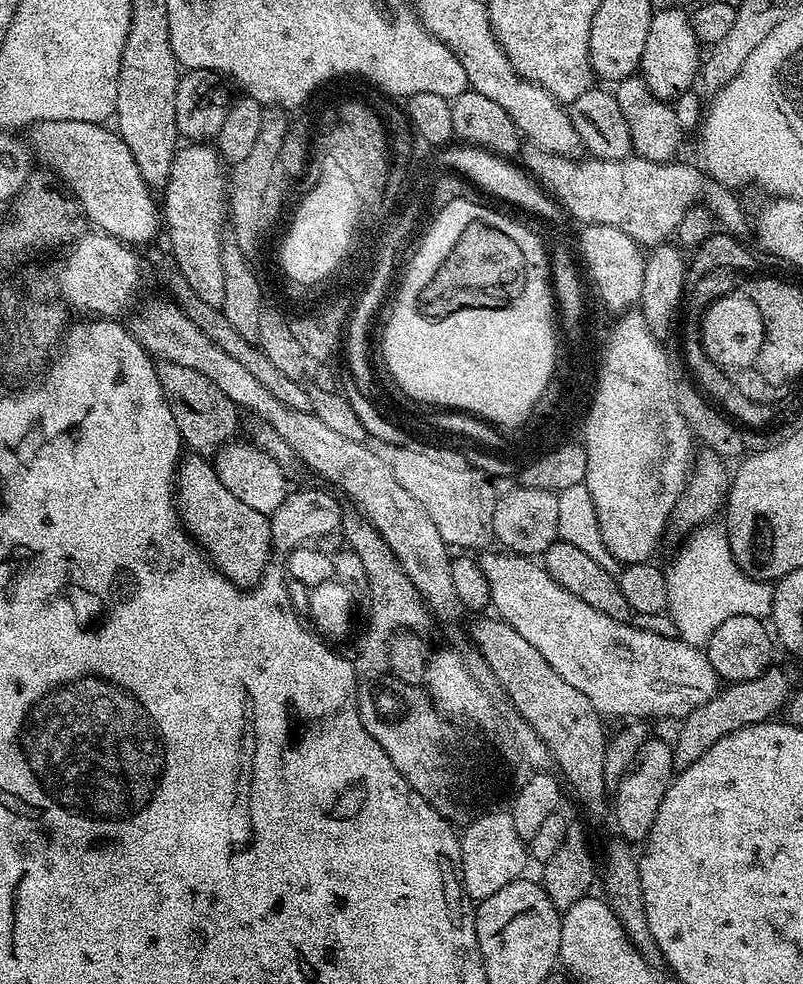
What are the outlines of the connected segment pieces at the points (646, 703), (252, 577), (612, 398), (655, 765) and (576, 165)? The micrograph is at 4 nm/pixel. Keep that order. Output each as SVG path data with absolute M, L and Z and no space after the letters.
M507 550L492 551L485 551L479 557L479 561L482 570L486 574L486 582L490 582L490 594L492 595L491 607L493 609L496 608L495 615L499 619L506 621L514 630L518 630L518 634L522 634L522 638L526 638L526 642L530 642L530 646L534 646L538 650L538 654L542 654L542 658L546 658L546 662L550 662L550 666L554 666L554 670L558 670L558 674L562 674L562 678L566 682L570 682L570 686L582 690L582 694L586 694L586 698L590 698L592 705L605 717L628 716L624 718L648 718L644 716L676 716L675 718L683 718L689 716L695 708L702 706L706 702L710 702L710 698L716 696L722 681L716 675L714 666L710 666L707 655L697 645L687 644L686 641L672 634L663 636L660 632L647 632L644 628L635 628L635 623L610 618L605 612L600 612L597 608L586 606L586 602L582 602L582 598L570 594L570 590L558 586L558 582L554 582L554 578L545 570L543 563L526 556L515 555Z
M185 455L178 465L174 484L176 511L188 535L229 582L245 590L255 588L269 567L268 555L274 549L271 519L236 498L219 481L211 459Z
M637 310L616 328L612 348L604 364L602 395L589 419L589 455L586 458L584 483L594 498L594 510L600 523L600 541L621 565L643 564L653 559L652 551L667 529L678 498L694 463L694 437L688 423L676 405L674 379L668 369L668 356L661 341L652 333L652 325L643 312Z
M650 738L634 754L634 762L624 772L624 776L614 785L614 799L610 804L611 819L616 819L619 839L625 842L643 842L647 840L654 826L654 818L658 818L658 806L662 806L662 798L669 784L674 779L672 766L672 744L669 741Z
M528 146L523 149L523 156L523 167L535 177L539 187L554 198L561 209L581 220L581 225L609 224L621 228L641 246L665 243L675 233L678 222L682 222L699 201L696 199L703 194L706 181L701 169L700 173L688 164L655 164L635 154L624 160L580 160Z

